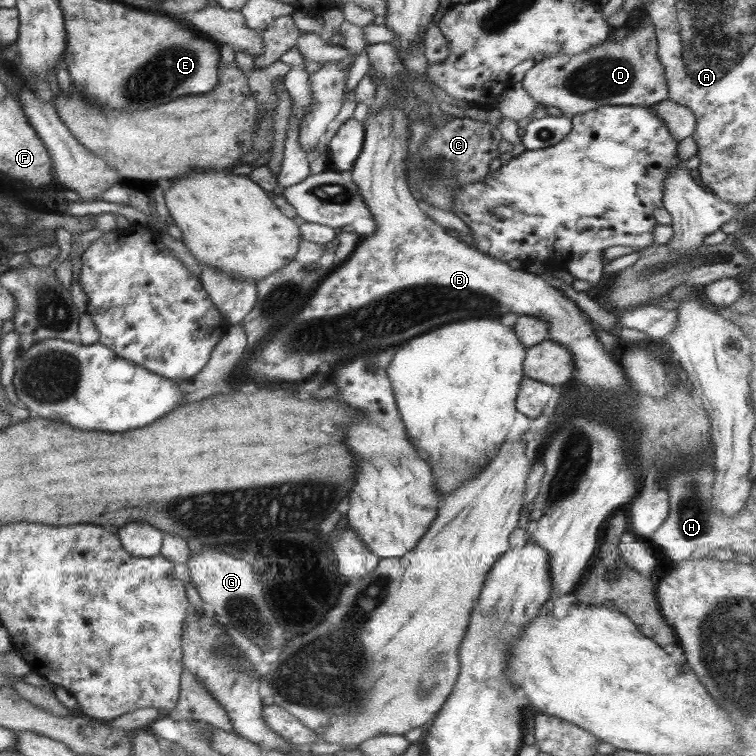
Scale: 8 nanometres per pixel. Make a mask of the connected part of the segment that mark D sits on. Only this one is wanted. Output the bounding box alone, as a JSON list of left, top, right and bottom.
[521,9,667,117]

